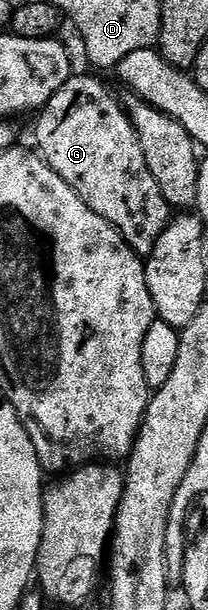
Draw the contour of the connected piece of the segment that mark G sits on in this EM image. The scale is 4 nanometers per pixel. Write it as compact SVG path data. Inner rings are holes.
M74 73L51 96L51 100L36 115L37 146L45 163L75 188L77 195L107 224L114 226L123 236L123 240L135 253L147 256L153 246L163 236L171 221L171 207L163 196L159 184L155 184L155 176L151 176L151 168L147 168L147 160L143 160L143 148L139 148L139 136L131 124L128 114L121 107L120 101L100 82L89 74Z

